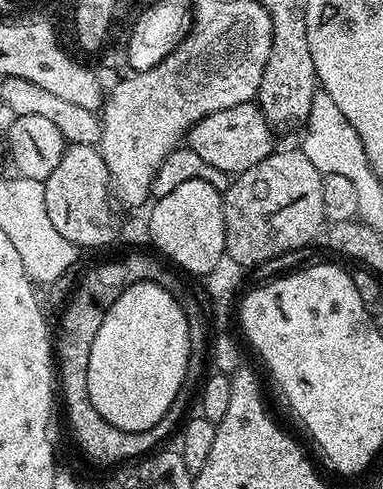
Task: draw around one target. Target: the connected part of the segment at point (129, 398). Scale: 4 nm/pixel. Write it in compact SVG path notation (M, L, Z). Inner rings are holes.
M150 281L135 283L131 287L127 287L127 291L123 291L123 295L119 295L119 299L115 299L115 303L111 303L104 310L99 335L95 335L95 343L91 343L91 367L87 367L87 391L91 403L95 403L95 411L99 411L99 415L103 415L103 419L107 419L107 423L111 423L123 431L138 433L155 427L155 423L159 423L159 419L163 419L163 415L171 407L171 403L177 398L179 391L185 384L189 354L189 324L185 318L185 312L179 307L176 297L165 290L162 285L156 285Z

